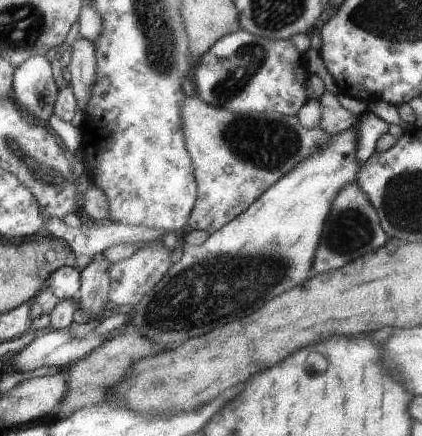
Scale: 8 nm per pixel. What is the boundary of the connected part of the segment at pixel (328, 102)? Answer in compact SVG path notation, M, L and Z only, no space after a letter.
M326 90L319 99L322 116L318 127L324 129L329 136L349 129L359 120L359 115L353 115L338 103L336 93Z

